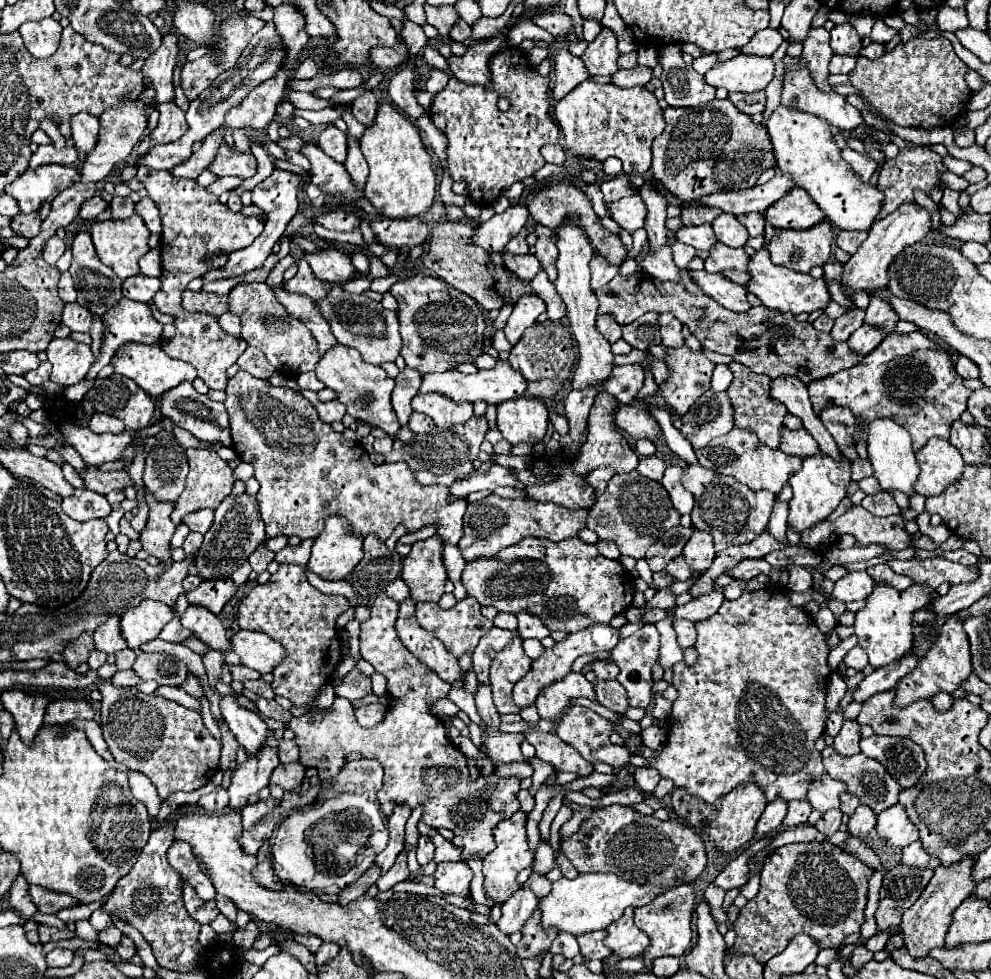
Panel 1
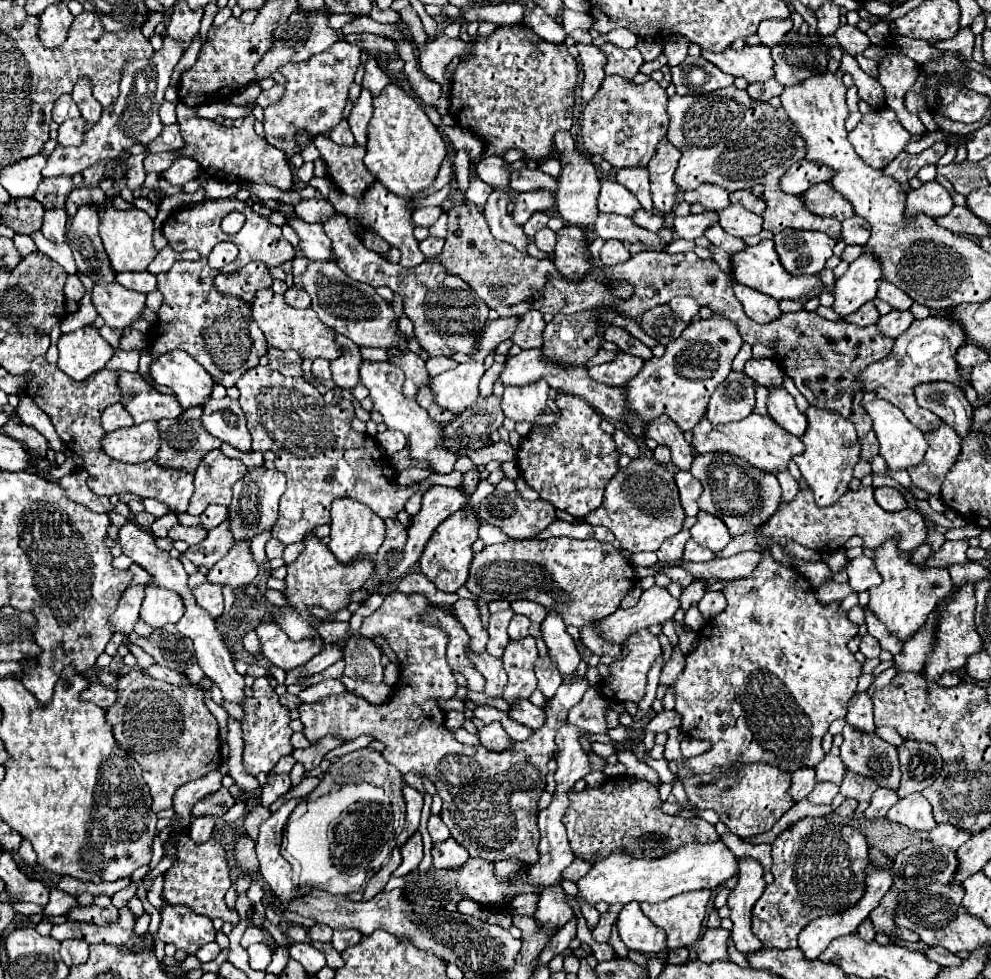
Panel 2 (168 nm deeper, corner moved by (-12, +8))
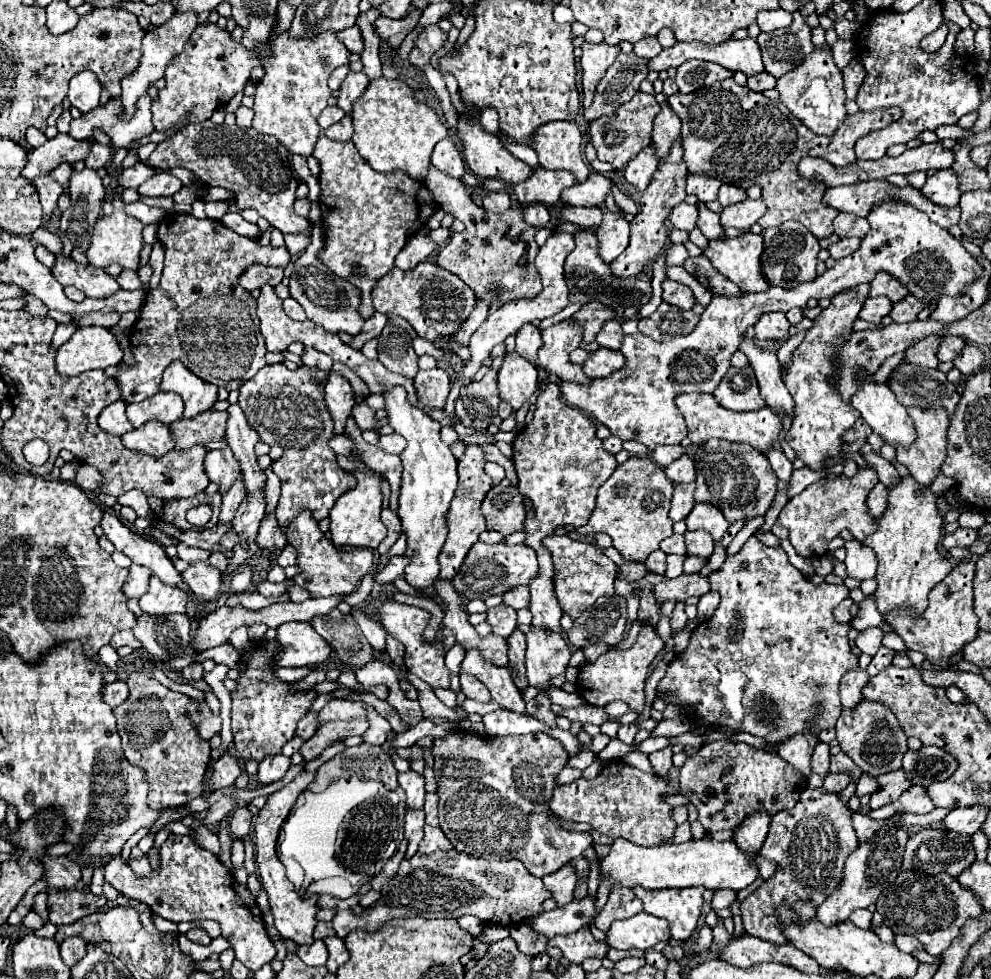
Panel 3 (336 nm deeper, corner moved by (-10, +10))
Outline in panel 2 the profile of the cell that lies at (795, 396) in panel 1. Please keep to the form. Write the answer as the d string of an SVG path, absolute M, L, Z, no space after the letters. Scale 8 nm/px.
M750 358L744 364L744 374L762 386L782 386L782 370L774 360Z

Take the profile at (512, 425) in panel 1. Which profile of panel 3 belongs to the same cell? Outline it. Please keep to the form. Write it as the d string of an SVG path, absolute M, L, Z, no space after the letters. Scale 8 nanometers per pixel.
M518 352L506 354L504 364L498 370L500 398L506 400L512 410L520 410L538 386L538 370L532 362L524 360Z

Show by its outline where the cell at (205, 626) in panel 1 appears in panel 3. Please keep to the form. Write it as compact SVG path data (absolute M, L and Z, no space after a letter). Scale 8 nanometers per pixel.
M208 562L190 564L188 570L182 572L182 578L192 588L200 604L212 604L220 596L220 588L222 588L220 572L212 568Z

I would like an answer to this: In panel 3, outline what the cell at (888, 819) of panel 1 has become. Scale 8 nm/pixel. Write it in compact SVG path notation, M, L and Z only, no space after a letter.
M910 786L898 800L878 808L878 810L870 810L868 816L870 818L888 818L896 812L912 812L912 814L926 814L934 810L934 804L928 800L926 788L924 786Z

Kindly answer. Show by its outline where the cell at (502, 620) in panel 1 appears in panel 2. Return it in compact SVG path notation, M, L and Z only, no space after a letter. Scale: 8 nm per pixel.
M516 614L516 616L512 618L510 626L508 626L508 636L510 636L510 640L520 640L520 638L528 636L528 634L530 634L528 628L530 628L530 620Z

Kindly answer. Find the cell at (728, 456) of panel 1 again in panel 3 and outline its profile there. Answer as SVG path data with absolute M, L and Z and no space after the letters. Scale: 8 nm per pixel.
M680 394L676 400L678 410L682 412L688 424L688 438L694 446L702 446L710 438L722 438L730 442L746 442L758 452L766 454L770 450L780 450L780 432L782 420L770 412L770 408L754 410L754 412L730 412L722 408L712 394Z

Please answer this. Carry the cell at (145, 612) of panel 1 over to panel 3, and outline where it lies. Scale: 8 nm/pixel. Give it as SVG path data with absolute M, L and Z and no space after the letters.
M156 576L150 578L148 592L138 602L146 614L162 616L162 614L186 612L186 594L178 588L162 584Z

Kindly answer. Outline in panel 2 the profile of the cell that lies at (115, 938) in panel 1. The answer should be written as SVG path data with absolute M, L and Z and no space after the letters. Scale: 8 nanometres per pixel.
M96 904L90 906L74 906L70 912L66 912L68 920L78 920L78 922L92 922L92 924L110 924L116 922L118 910L114 906L108 908L98 908Z

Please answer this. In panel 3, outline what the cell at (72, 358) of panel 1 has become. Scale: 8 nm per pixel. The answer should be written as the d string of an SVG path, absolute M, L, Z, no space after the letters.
M80 326L56 352L56 368L64 376L78 376L88 370L104 370L122 360L116 336L102 326Z

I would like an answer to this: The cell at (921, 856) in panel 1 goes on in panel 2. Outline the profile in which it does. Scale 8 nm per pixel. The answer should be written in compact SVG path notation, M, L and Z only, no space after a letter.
M948 822L936 824L928 836L930 836L930 842L940 844L940 846L948 846L952 850L958 850L970 838L970 834L966 830L960 830L958 826L950 826Z

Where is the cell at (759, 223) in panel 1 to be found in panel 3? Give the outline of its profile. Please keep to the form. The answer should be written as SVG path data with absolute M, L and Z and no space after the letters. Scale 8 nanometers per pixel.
M722 186L720 188L720 192L718 192L718 202L722 204L722 206L728 206L728 204L736 204L736 202L742 202L742 200L746 200L748 196L746 196L746 190L742 190L742 188L738 188L738 186Z

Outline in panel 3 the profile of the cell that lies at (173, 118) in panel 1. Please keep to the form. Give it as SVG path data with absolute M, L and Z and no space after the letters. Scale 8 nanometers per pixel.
M212 120L186 124L172 138L158 142L146 164L154 168L180 166L194 172L208 186L234 190L240 208L256 208L262 218L284 234L304 232L310 228L310 220L296 216L292 208L298 180L294 178L286 148L282 148L278 140L272 140L272 136L262 136L254 128L230 128L226 124L218 126Z

